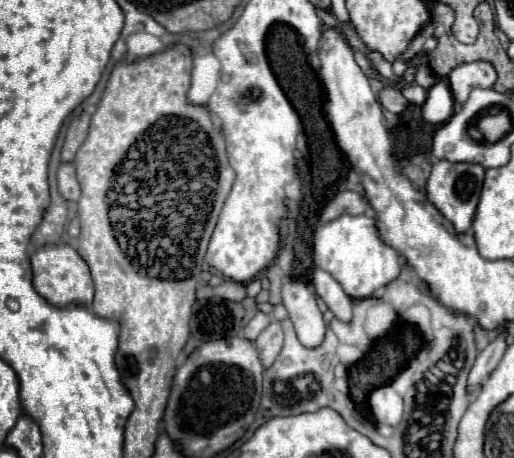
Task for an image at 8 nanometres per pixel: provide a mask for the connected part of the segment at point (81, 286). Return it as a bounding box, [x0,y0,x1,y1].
[31,244,93,308]

